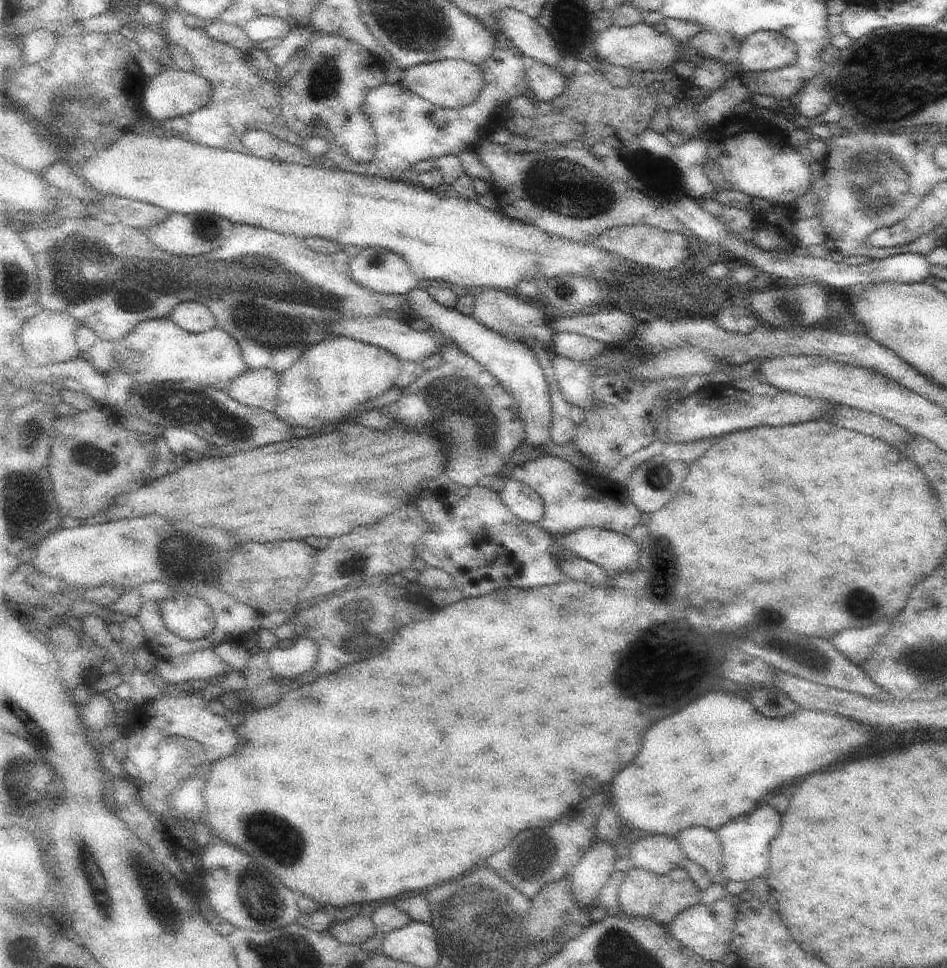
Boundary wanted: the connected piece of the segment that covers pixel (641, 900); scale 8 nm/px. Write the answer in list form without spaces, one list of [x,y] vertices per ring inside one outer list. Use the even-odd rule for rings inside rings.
[[[683,866],[662,875],[644,868],[633,868],[626,873],[620,888],[619,902],[626,916],[646,916],[658,924],[668,926],[678,914],[697,906],[701,902],[701,893]]]

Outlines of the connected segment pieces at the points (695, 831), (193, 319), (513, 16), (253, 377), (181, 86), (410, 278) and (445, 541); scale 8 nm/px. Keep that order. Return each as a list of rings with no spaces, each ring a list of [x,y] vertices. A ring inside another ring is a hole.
[[[690,826],[676,834],[676,842],[687,858],[700,864],[710,874],[713,883],[727,886],[729,882],[722,876],[722,848],[716,831]]]
[[[185,301],[174,308],[169,317],[182,330],[192,333],[207,332],[217,327],[214,314],[197,301]]]
[[[512,8],[498,12],[496,20],[498,20],[501,33],[512,40],[512,44],[520,50],[522,56],[534,58],[562,72],[560,68],[562,54],[558,50],[558,44],[551,33],[540,26],[537,20]]]
[[[249,369],[226,387],[226,391],[241,404],[256,406],[274,413],[278,404],[279,375],[271,369]]]
[[[167,63],[166,68],[148,78],[142,88],[142,106],[152,123],[162,126],[171,117],[188,116],[201,110],[212,99],[212,84],[204,76],[185,72]]]
[[[371,248],[362,249],[358,256],[350,259],[349,264],[350,275],[353,280],[356,280],[363,288],[368,288],[379,294],[396,294],[404,296],[415,290],[419,279],[412,272],[410,264],[396,252],[387,250],[386,248]]]
[[[445,472],[426,484],[426,488],[414,501],[422,517],[426,520],[427,530],[416,544],[416,555],[427,567],[443,569],[454,578],[457,587],[462,589],[466,597],[482,597],[488,594],[516,587],[542,588],[556,586],[565,580],[564,574],[556,566],[556,556],[566,550],[564,544],[554,542],[551,535],[541,525],[526,523],[510,513],[500,493],[490,487],[464,487],[455,484]]]

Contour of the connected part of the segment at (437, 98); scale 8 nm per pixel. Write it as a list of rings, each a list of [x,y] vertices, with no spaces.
[[[443,59],[416,64],[403,72],[400,83],[434,106],[446,109],[469,106],[478,99],[486,86],[486,80],[480,66],[463,59]]]

